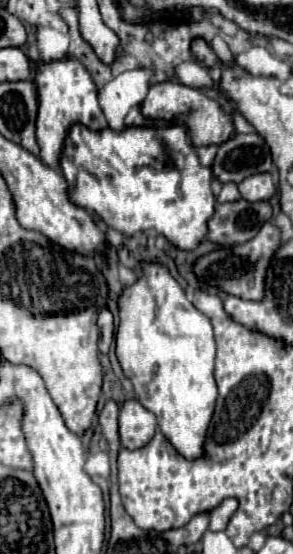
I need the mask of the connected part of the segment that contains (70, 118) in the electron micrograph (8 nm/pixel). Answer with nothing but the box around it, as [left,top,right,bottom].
[33,59,107,167]

